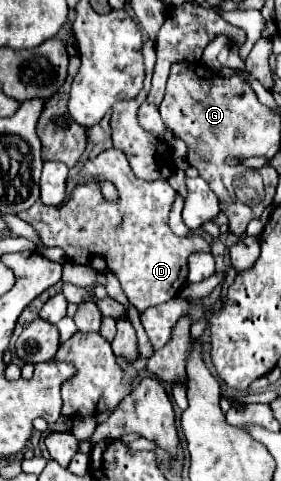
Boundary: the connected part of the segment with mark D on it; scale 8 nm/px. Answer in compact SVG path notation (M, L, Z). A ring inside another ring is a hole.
M107 149L107 151L99 153L95 159L91 159L91 179L81 181L61 207L49 207L45 203L37 201L27 211L27 215L25 215L25 211L21 211L17 217L25 219L37 231L43 245L61 247L69 261L91 267L95 271L113 273L119 279L121 289L127 295L129 303L139 313L143 313L151 305L165 303L165 301L171 301L173 297L177 297L181 287L185 287L185 283L187 283L187 257L191 253L195 253L195 251L209 253L211 251L209 243L201 235L193 233L189 237L177 237L171 231L171 227L169 227L171 201L165 197L171 197L171 201L175 197L175 191L171 189L169 183L137 179L129 167L125 155L119 149ZM103 181L115 183L115 187L117 187L117 199L115 201L107 199L101 193Z

